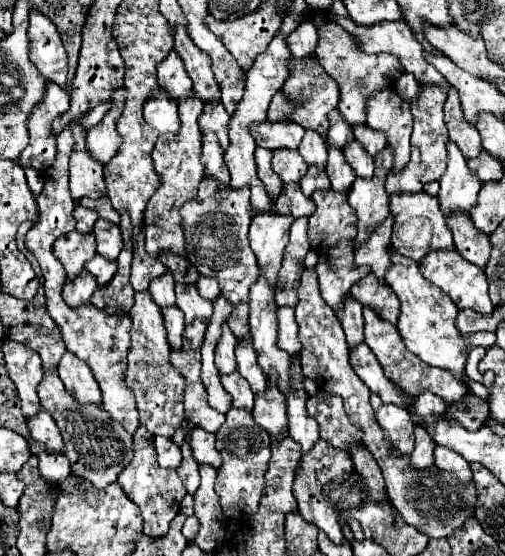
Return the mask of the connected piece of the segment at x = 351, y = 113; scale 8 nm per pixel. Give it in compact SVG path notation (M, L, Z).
M327 23L319 29L319 45L315 51L315 57L319 59L321 67L339 83L341 89L341 103L339 103L339 113L345 117L345 121L355 127L355 125L365 125L367 121L367 101L381 89L393 87L397 79L405 73L399 57L391 53L377 53L377 55L367 55L363 49L359 49L359 43L353 39L353 33L345 31L337 23Z

